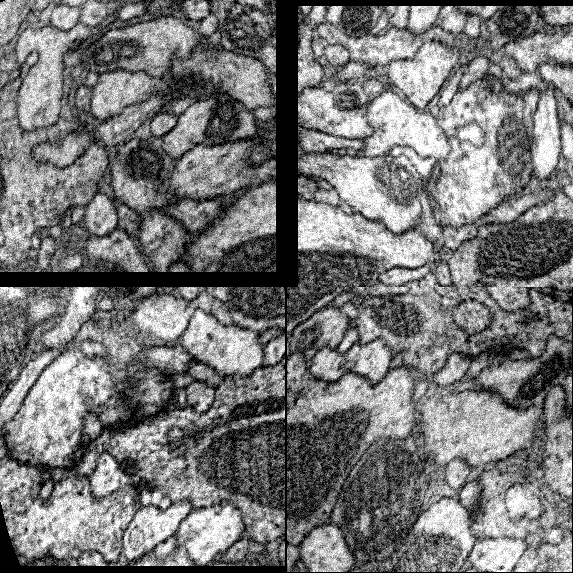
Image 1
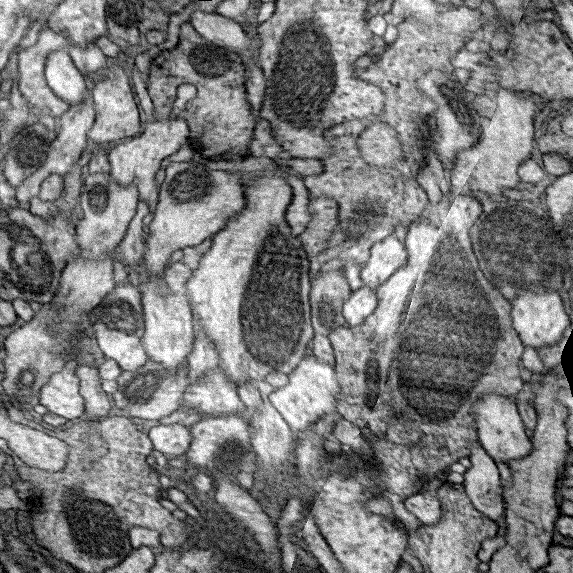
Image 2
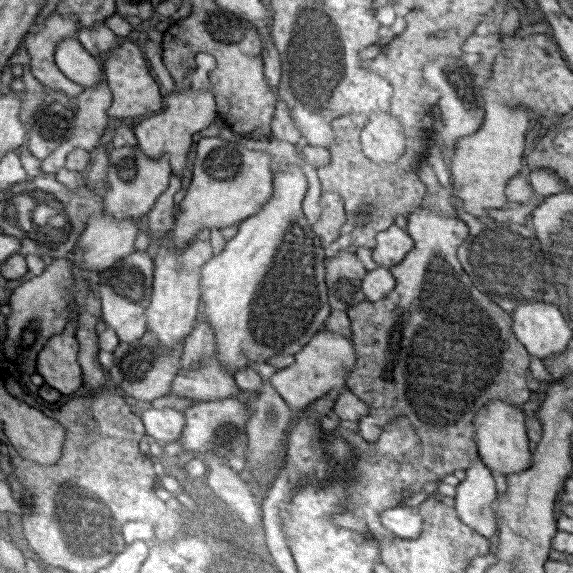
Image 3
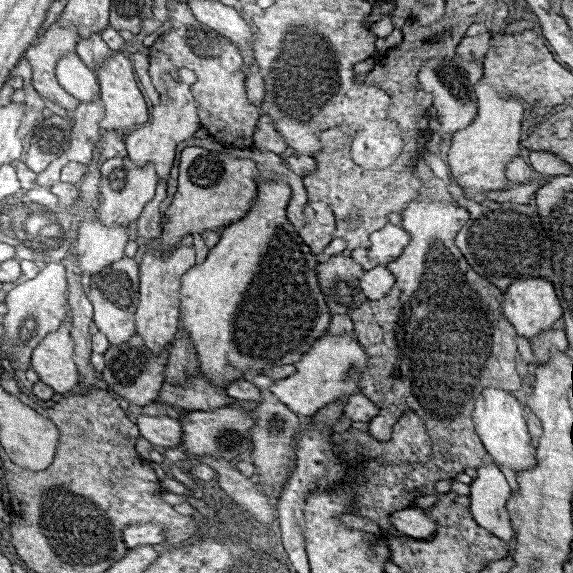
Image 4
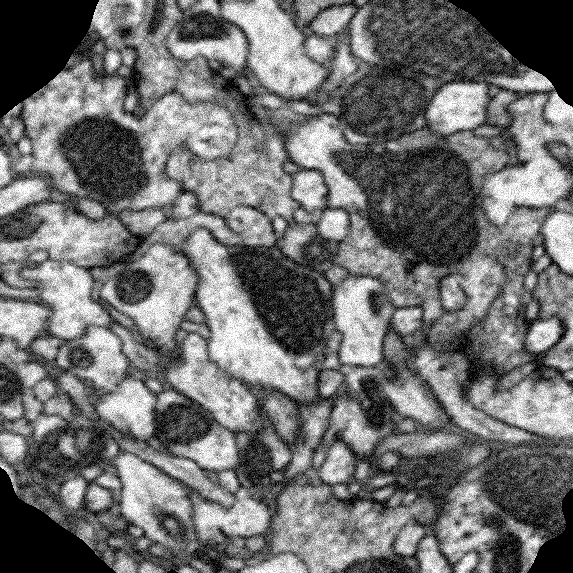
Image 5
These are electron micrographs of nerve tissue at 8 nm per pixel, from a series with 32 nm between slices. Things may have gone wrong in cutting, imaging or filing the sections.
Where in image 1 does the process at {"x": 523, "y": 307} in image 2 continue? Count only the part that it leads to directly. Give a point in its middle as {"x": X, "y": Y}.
{"x": 326, "y": 554}

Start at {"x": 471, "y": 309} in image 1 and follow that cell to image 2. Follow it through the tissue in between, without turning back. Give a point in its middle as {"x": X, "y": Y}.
{"x": 380, "y": 146}

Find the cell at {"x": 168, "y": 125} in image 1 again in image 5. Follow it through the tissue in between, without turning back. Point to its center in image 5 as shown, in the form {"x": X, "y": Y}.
{"x": 230, "y": 481}

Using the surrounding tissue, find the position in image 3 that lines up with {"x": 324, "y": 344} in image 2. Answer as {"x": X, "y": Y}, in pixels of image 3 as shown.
{"x": 342, "y": 319}

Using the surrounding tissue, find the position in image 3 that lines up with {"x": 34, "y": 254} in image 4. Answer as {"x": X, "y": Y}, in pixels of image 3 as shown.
{"x": 40, "y": 247}

